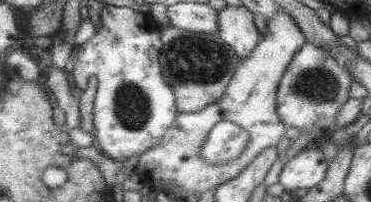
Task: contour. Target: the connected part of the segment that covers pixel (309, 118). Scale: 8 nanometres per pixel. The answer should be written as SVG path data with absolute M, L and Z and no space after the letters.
M309 42L305 43L289 67L285 70L280 84L276 91L277 113L286 127L297 128L300 132L309 132L309 130L336 130L335 122L341 107L347 103L349 97L349 87L353 81L353 76L347 71L343 63L337 62L327 50Z

